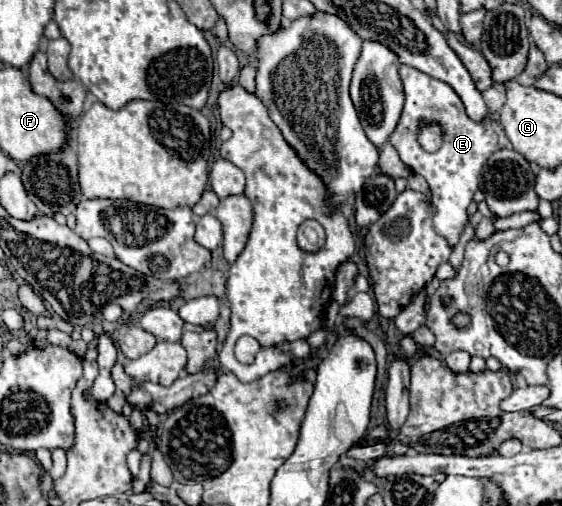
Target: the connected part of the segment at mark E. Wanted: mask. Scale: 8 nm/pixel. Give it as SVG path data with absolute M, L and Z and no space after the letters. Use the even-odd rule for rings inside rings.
M400 64L400 80L404 86L404 110L396 130L390 136L390 144L398 150L402 162L416 174L424 176L430 184L431 204L434 208L434 230L444 236L454 248L460 240L464 224L468 222L466 208L478 190L480 170L486 160L500 150L498 134L492 128L492 120L476 122L466 114L466 108L458 94L442 80L436 80L416 68ZM418 122L434 122L442 128L442 146L436 152L424 152L418 144Z

